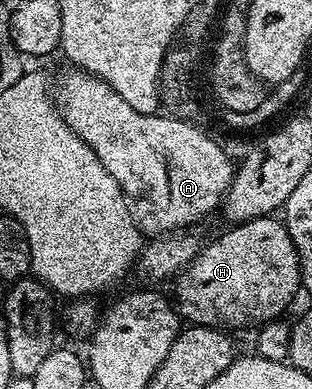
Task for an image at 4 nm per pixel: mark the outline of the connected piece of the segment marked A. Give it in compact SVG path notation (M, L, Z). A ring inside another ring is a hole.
M67 68L60 76L53 97L65 124L69 124L69 128L73 128L73 132L77 132L77 136L97 152L97 160L101 160L109 176L117 180L127 197L133 220L144 235L162 236L195 228L191 226L222 207L227 189L231 187L231 177L235 175L235 166L230 156L202 130L202 125L173 118L163 112L137 112L137 108L133 108L133 104L125 104L109 84L74 68Z

